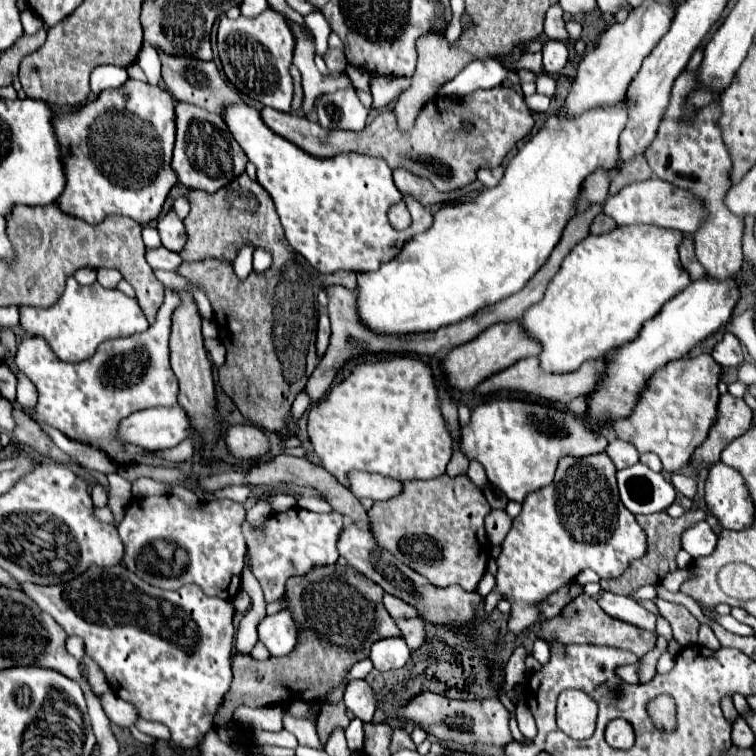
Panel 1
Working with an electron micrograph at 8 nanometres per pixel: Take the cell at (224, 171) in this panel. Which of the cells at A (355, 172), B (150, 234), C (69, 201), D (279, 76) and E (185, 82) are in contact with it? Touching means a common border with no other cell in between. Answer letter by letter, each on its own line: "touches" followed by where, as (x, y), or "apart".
A: touches (234, 138)
B: apart
C: touches (174, 143)
D: apart
E: touches (200, 106)

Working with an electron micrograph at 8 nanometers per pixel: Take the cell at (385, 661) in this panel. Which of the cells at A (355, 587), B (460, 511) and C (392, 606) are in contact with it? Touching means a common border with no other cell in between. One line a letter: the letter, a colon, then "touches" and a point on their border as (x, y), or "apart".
A: touches (379, 640)
B: apart
C: apart

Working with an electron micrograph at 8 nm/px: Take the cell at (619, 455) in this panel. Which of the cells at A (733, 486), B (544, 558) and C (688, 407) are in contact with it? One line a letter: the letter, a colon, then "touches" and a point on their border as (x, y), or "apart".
A: apart
B: touches (612, 460)
C: touches (628, 442)

